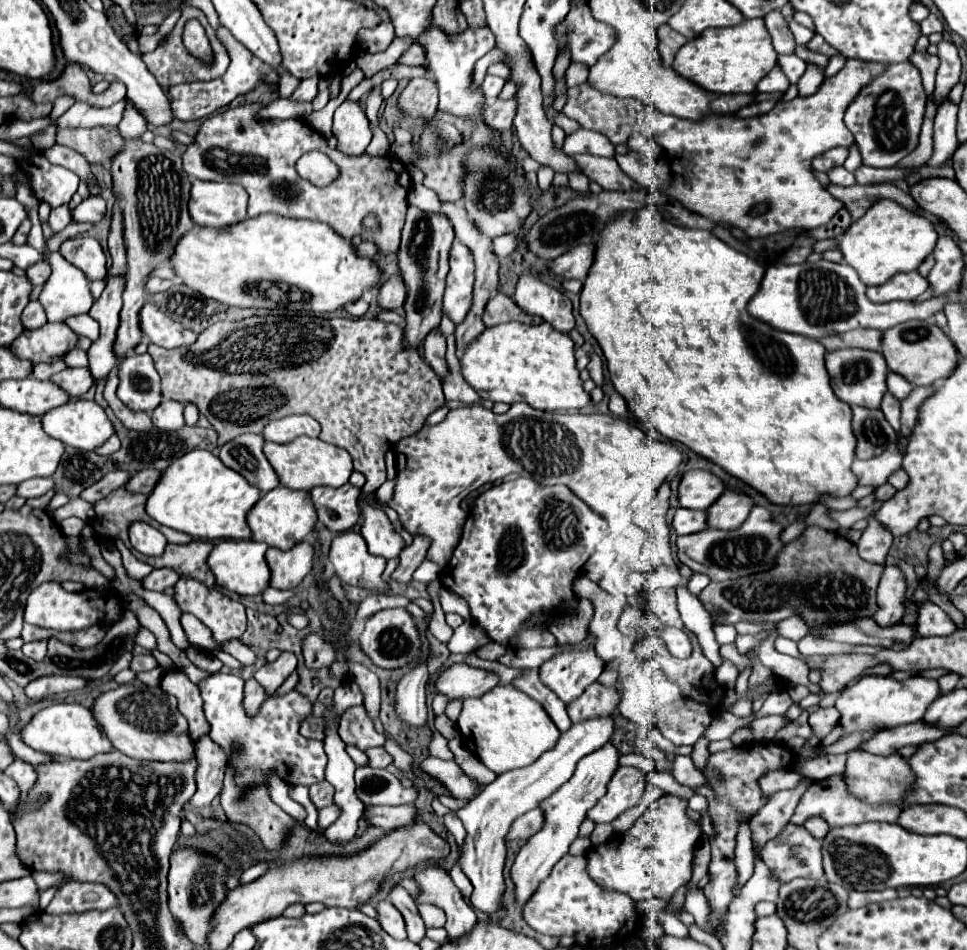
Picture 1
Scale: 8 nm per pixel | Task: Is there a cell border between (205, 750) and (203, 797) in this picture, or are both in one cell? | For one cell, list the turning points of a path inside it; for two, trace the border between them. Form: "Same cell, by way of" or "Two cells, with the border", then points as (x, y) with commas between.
Same cell, by way of (204, 774)

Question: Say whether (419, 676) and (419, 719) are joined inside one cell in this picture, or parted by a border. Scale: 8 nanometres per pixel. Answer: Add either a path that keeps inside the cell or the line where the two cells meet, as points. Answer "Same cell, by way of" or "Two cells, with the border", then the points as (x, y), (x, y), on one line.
Same cell, by way of (412, 698), (415, 718)

